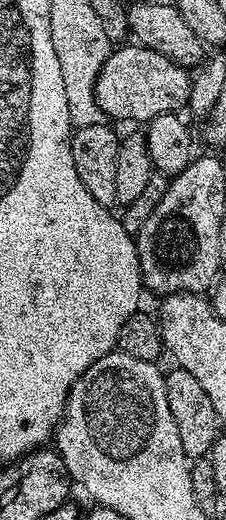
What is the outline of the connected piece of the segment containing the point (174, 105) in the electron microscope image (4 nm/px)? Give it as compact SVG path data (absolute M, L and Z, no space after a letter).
M128 45L111 51L96 81L96 99L105 115L109 119L120 117L147 124L154 117L179 111L179 106L187 107L192 84L189 71L147 46Z

